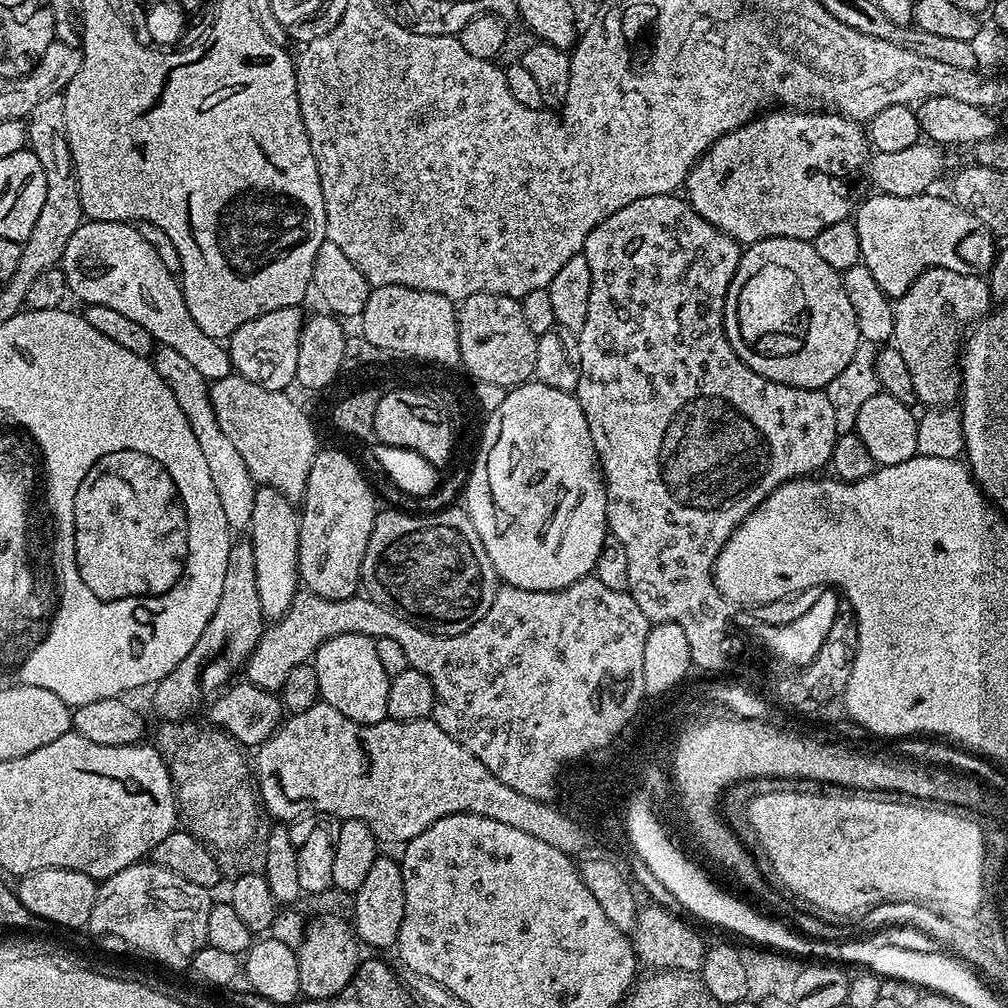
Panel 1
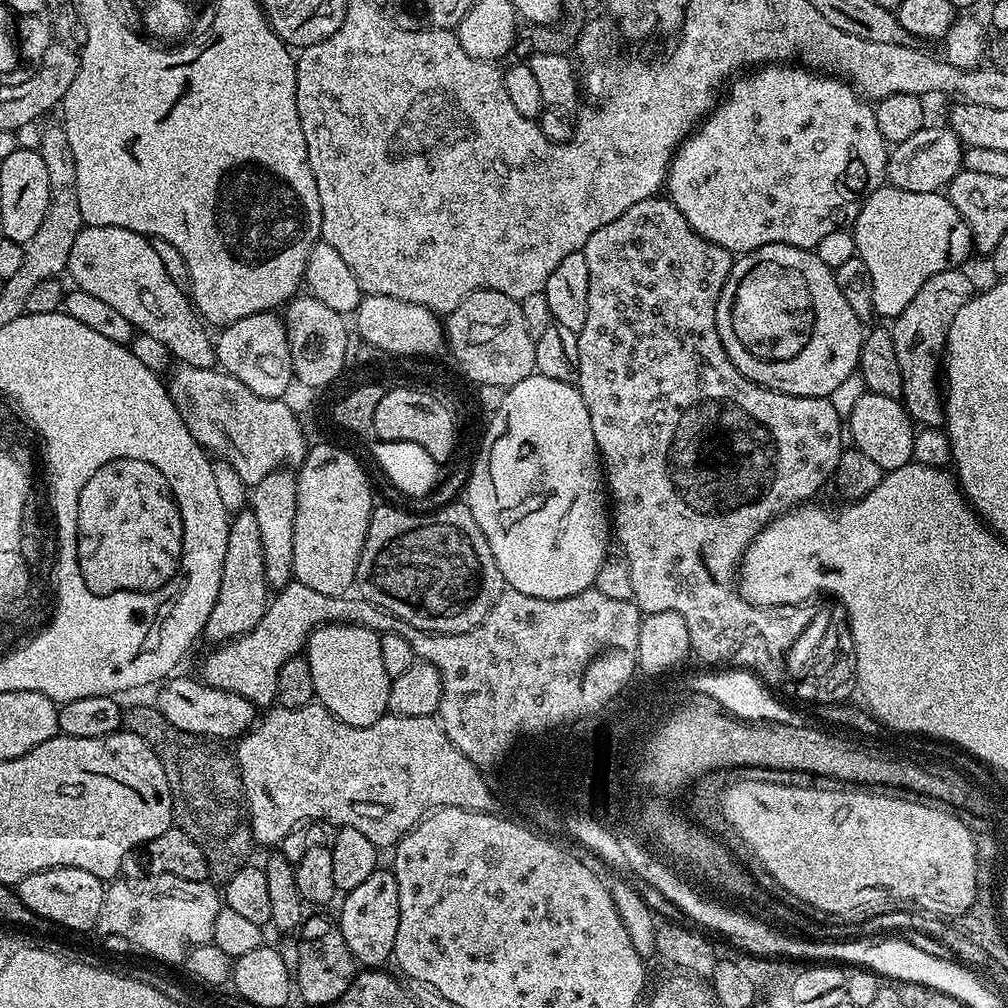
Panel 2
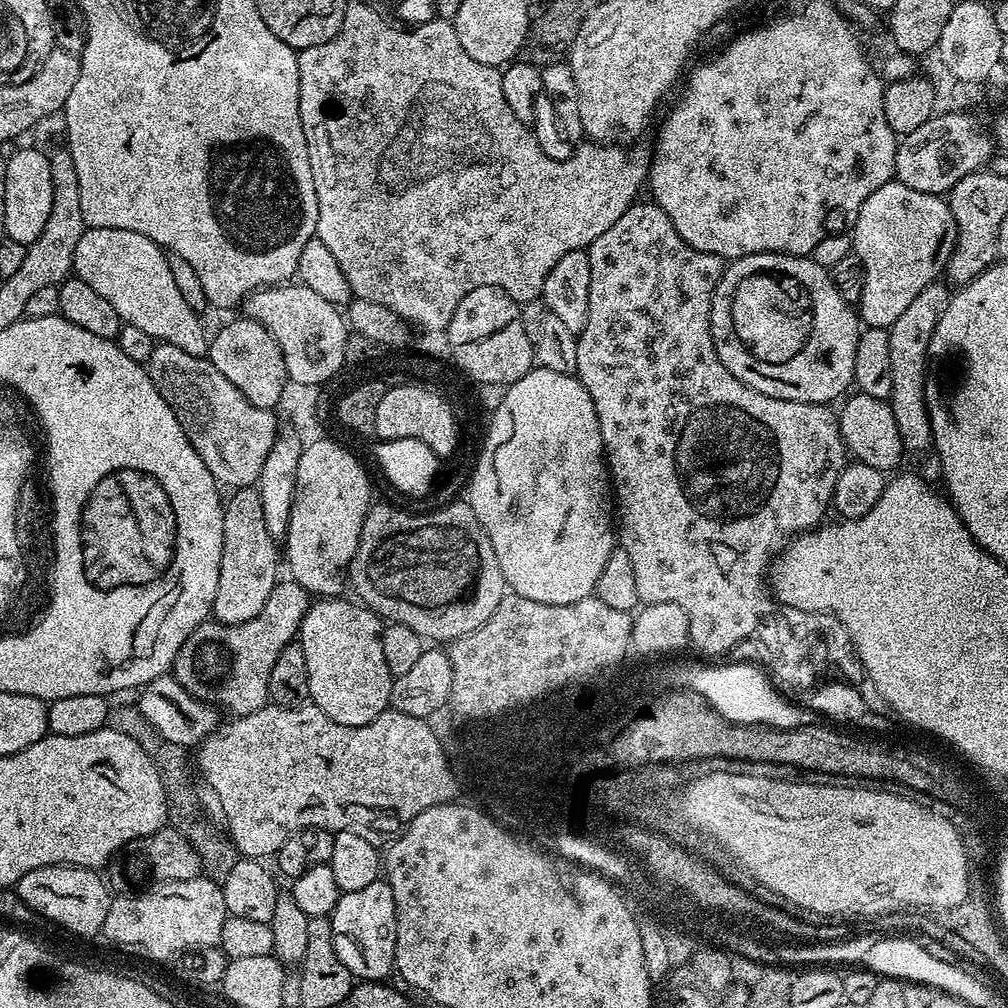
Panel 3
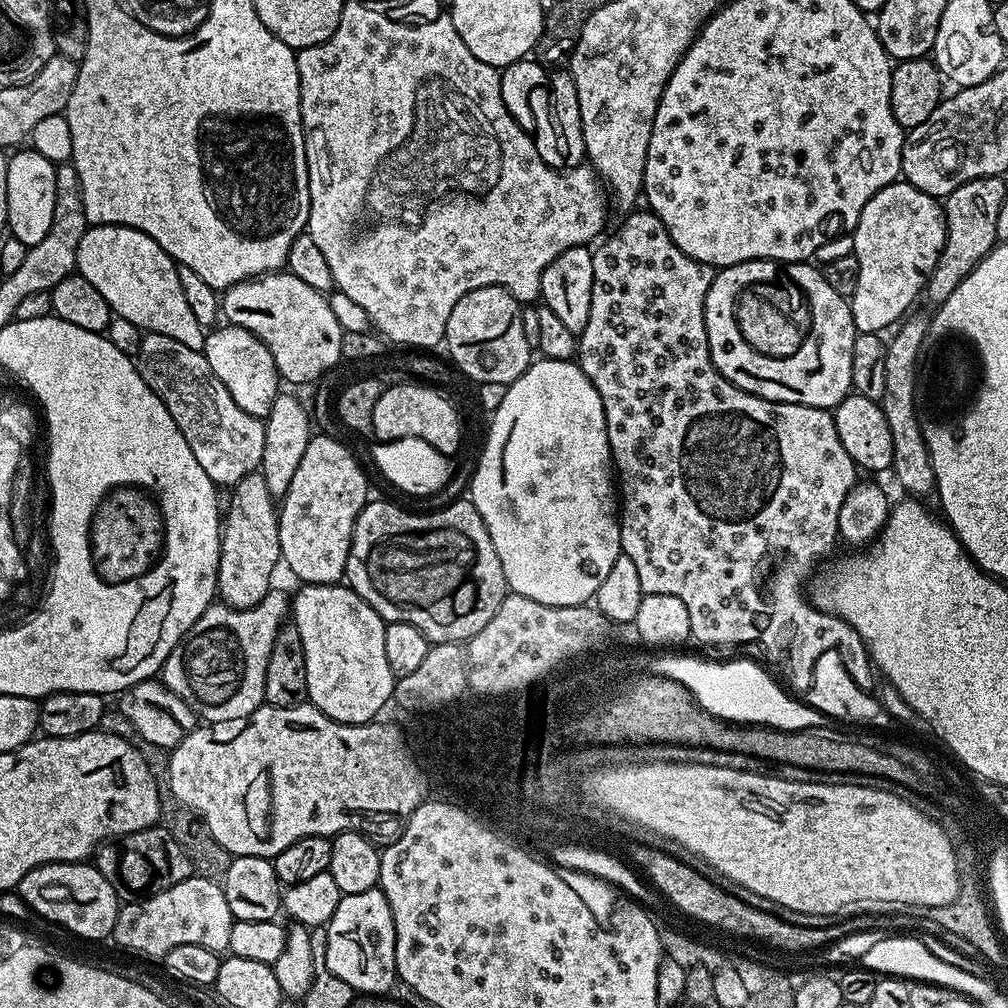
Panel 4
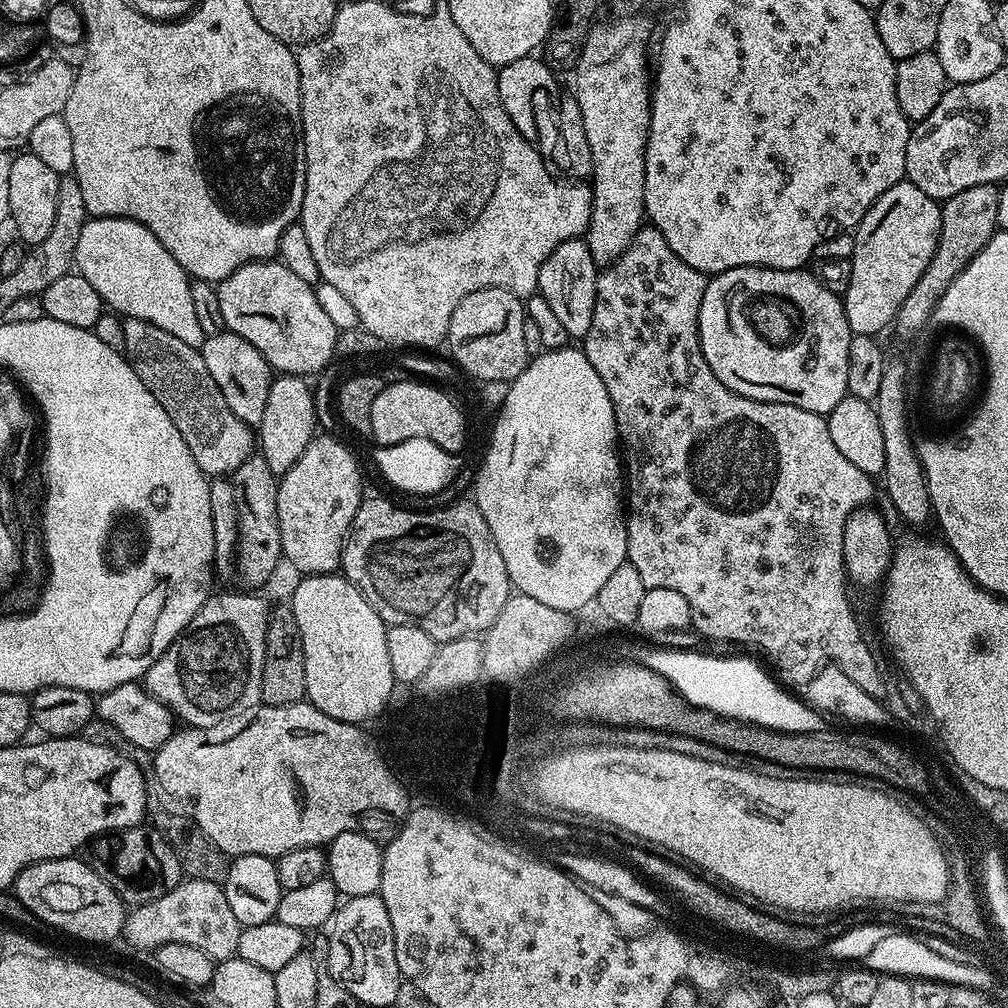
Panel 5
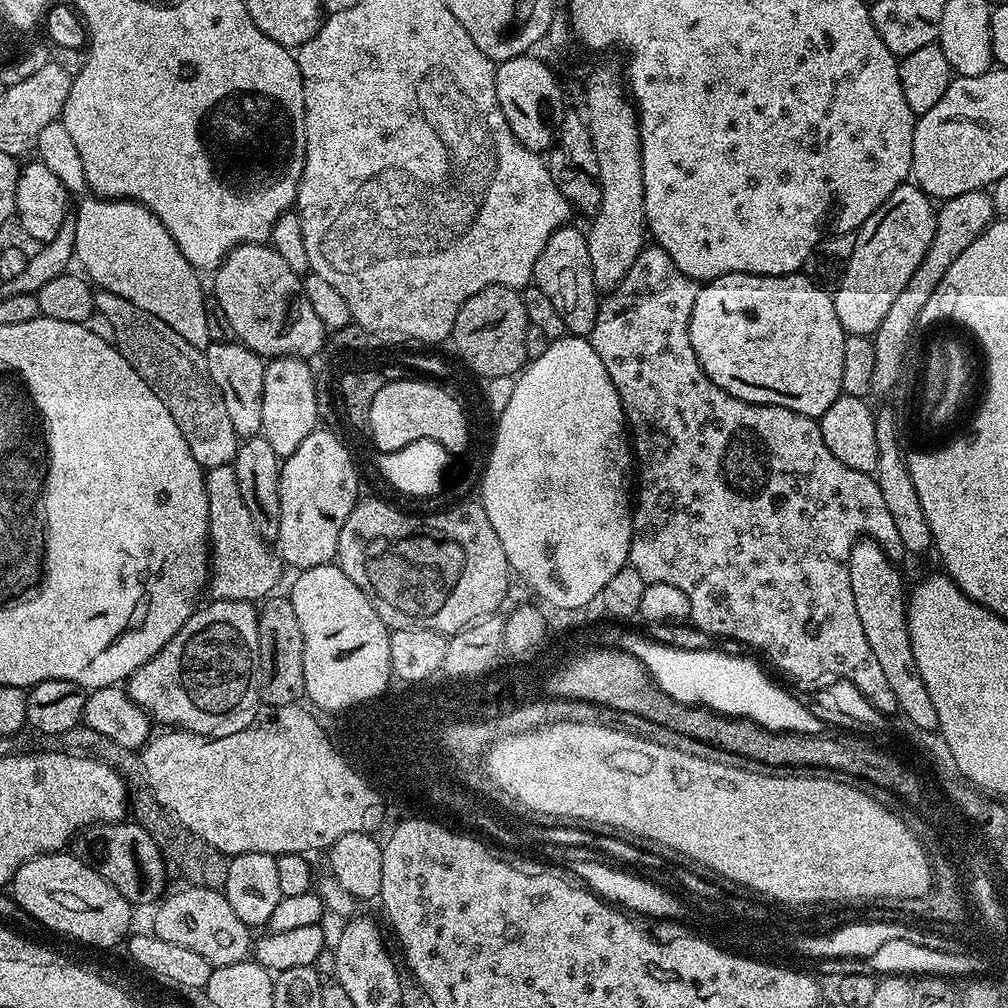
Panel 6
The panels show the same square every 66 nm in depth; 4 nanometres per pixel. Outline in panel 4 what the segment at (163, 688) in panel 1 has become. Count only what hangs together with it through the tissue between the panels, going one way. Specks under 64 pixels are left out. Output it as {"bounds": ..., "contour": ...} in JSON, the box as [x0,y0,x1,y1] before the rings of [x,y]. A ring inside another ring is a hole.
{"bounds":[216,470,281,608],"contour":[[[259,470],[231,485],[230,492],[232,497],[226,500],[222,514],[216,590],[219,599],[230,607],[249,608],[273,591],[272,575],[276,572],[276,564],[278,568],[281,563],[278,504],[270,490],[266,490],[266,478]]]}

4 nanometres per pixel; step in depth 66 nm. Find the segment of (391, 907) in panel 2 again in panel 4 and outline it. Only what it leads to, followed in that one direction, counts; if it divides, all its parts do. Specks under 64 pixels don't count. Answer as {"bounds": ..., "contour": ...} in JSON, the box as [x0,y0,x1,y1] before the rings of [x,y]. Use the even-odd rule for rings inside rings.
{"bounds":[326,888,398,998],"contour":[[[381,888],[362,890],[362,894],[343,894],[326,925],[326,968],[334,978],[342,978],[353,993],[380,998],[398,984],[396,974],[396,931],[390,902]]]}

